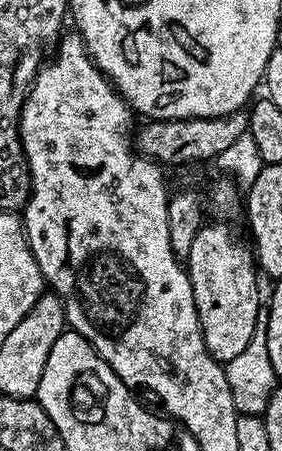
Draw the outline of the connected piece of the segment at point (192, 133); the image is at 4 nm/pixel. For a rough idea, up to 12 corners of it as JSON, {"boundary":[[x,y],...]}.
{"boundary":[[247,113],[142,122],[136,153],[158,165],[214,162]]}

